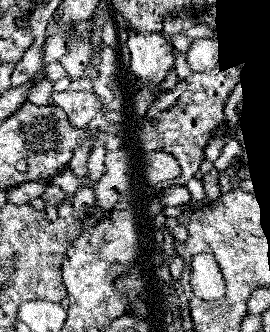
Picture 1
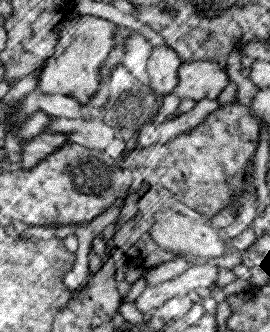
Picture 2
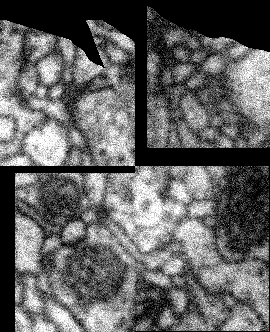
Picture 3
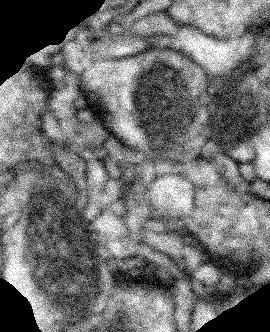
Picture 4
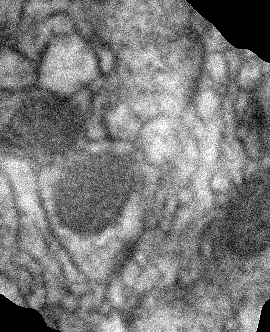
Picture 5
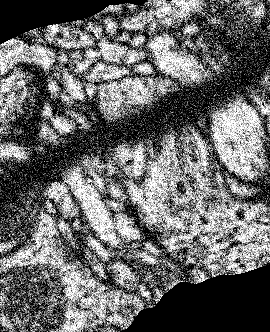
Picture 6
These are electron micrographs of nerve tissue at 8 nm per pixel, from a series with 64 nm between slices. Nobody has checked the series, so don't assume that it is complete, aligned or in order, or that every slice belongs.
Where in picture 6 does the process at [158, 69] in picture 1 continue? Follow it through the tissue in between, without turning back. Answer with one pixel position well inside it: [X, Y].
[237, 131]

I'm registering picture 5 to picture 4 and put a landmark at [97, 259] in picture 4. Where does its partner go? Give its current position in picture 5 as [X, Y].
[259, 173]

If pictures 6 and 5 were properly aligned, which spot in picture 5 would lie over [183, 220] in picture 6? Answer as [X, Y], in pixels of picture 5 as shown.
[163, 77]

